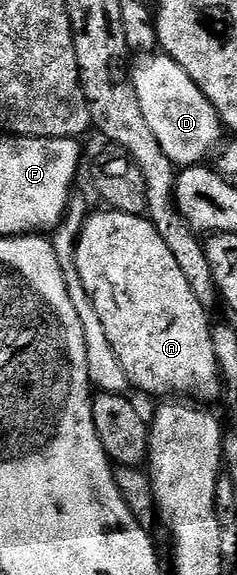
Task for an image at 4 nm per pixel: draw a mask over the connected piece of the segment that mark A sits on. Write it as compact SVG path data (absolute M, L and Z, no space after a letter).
M104 209L104 214L88 213L83 227L80 228L75 240L75 257L73 264L77 268L77 276L81 276L81 284L93 304L97 308L97 316L101 320L101 328L105 328L105 336L109 336L109 344L121 364L125 368L125 376L132 387L136 386L143 394L156 394L159 400L166 399L168 396L182 396L187 400L194 400L199 404L211 404L216 397L221 394L221 379L219 376L219 365L217 358L213 356L213 344L211 340L212 325L207 324L208 307L193 296L193 288L189 288L189 280L185 280L185 272L177 265L177 259L173 257L173 252L169 252L169 244L161 240L161 232L152 224L151 219L138 214L126 214L120 210Z

